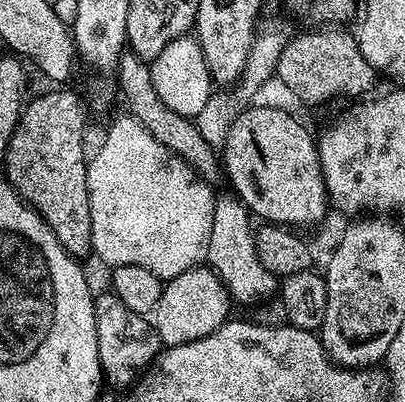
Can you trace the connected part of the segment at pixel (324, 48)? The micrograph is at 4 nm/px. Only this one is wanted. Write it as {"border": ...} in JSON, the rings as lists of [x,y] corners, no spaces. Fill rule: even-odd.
{"border":[[[316,27],[309,33],[292,35],[278,59],[275,80],[308,105],[320,105],[334,97],[360,97],[371,94],[378,74],[366,61],[355,36],[344,27]]]}

